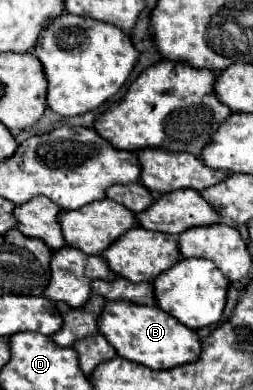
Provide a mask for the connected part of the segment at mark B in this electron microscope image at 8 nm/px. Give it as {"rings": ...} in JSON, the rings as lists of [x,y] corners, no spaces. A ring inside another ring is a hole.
{"rings":[[[107,302],[99,318],[99,332],[107,342],[117,350],[125,360],[143,364],[153,370],[175,368],[181,364],[195,362],[201,354],[201,342],[195,330],[185,328],[179,320],[173,320],[167,312],[161,312],[157,306],[139,306],[129,302]]]}

